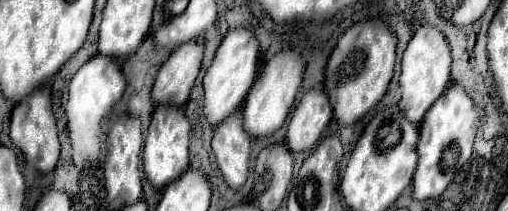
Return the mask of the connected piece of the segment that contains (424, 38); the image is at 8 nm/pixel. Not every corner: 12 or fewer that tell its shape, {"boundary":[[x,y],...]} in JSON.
{"boundary":[[438,28],[414,32],[402,56],[400,108],[420,124],[450,84]]}

